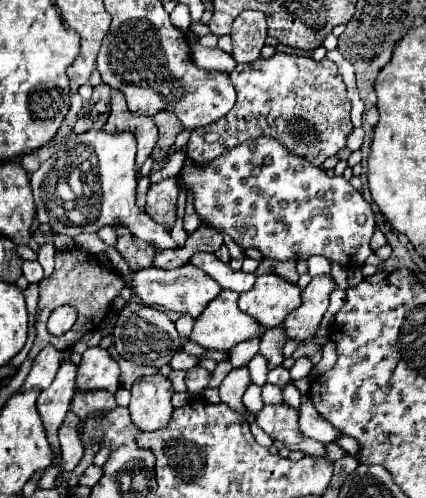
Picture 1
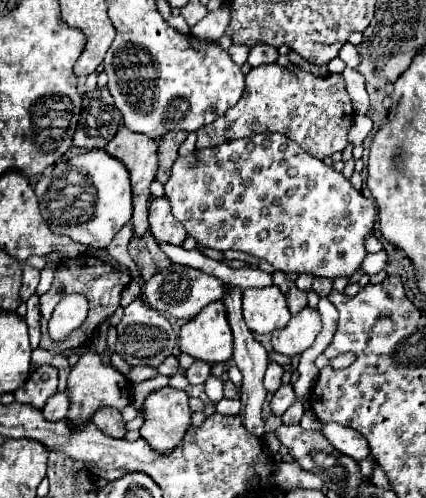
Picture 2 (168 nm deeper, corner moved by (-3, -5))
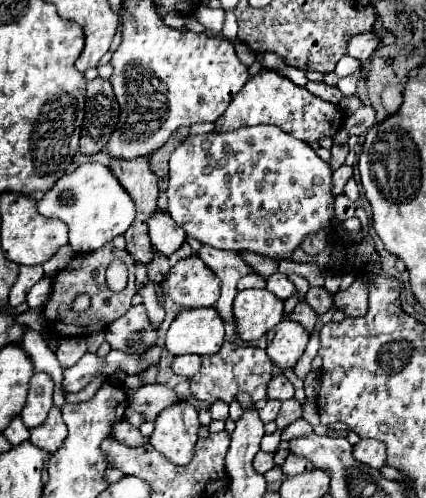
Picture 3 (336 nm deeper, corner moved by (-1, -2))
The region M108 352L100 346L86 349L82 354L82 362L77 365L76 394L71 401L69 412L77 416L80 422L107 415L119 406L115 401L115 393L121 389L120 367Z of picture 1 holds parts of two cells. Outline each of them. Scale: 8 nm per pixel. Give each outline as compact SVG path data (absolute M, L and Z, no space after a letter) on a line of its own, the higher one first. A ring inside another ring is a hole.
M103 347L86 349L82 362L77 365L76 390L108 391L115 394L121 389L120 367Z
M76 390L69 412L77 416L80 422L83 422L85 419L107 415L117 410L118 406L115 401L115 394L108 391L81 392Z

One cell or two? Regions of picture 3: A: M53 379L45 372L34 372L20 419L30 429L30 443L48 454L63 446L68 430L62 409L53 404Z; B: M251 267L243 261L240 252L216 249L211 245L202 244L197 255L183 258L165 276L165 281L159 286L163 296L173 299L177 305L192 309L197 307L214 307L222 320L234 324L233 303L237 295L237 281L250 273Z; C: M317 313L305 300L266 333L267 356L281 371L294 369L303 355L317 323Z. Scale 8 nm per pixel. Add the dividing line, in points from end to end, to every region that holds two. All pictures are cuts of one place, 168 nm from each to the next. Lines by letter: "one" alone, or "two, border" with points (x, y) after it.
A: two, border (54, 406), (49, 410), (42, 424), (38, 424), (30, 429)
B: two, border (197, 254), (220, 280), (220, 295), (216, 300), (216, 307)
C: two, border (287, 318), (295, 320), (310, 333)

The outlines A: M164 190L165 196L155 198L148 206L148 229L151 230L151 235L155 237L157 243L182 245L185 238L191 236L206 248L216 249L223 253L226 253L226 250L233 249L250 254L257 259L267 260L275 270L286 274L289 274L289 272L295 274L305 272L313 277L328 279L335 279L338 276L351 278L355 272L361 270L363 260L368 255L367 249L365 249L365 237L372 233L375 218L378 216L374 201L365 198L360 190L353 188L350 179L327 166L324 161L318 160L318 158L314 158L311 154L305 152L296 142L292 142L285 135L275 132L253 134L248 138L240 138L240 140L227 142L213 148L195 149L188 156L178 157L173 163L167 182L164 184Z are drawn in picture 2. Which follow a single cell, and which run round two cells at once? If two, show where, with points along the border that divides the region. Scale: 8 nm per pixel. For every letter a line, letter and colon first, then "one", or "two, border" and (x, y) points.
A: two, border (166, 195), (170, 201), (172, 214), (184, 227), (188, 235)

